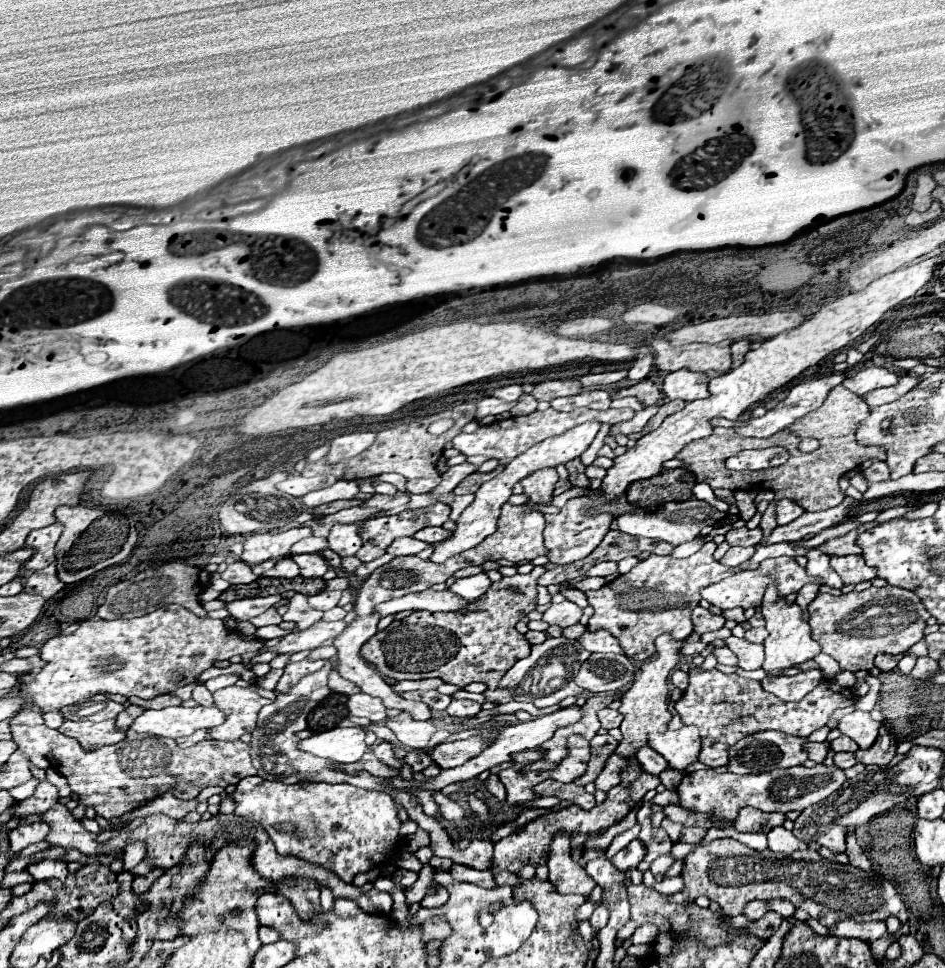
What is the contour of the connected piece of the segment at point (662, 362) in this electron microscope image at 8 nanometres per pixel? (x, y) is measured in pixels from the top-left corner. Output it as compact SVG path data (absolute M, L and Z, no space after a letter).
M653 340L651 344L655 364L663 372L675 372L679 368L687 368L691 372L717 372L723 374L731 366L729 342L721 344L683 344L673 346L669 340Z

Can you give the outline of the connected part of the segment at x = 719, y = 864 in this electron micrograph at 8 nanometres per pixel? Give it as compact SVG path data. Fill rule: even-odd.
M723 838L687 854L681 876L685 880L685 888L669 896L671 902L693 902L703 894L711 902L717 902L725 916L743 914L745 906L755 898L783 898L793 902L795 908L805 910L811 918L817 918L827 928L845 918L853 918L859 924L887 920L889 916L895 916L899 922L907 922L909 918L909 910L901 894L887 878L871 870L859 870L851 864L831 862L815 850L797 850L793 854L777 854L771 850L759 852L733 838Z

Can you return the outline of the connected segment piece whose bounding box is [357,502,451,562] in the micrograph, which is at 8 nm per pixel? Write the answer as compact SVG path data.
M437 502L435 506L425 510L403 510L399 514L373 518L359 528L363 546L357 558L361 562L369 562L383 556L387 546L397 536L413 536L417 530L427 526L443 526L443 522L449 518L449 512L451 508L447 504Z

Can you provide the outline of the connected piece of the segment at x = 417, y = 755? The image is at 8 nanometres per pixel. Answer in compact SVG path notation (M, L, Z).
M409 752L409 754L405 756L405 762L411 764L411 768L413 768L415 772L425 770L429 764L433 764L433 760L431 760L431 756L429 756L427 752Z

